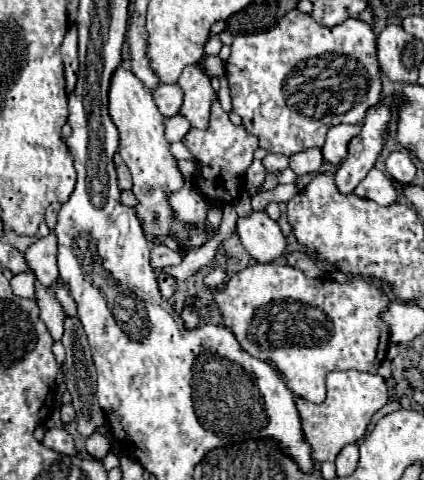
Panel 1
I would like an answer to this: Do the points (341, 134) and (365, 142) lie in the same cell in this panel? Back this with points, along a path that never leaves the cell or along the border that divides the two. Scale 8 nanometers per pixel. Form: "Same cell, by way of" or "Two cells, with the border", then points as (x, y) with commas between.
Two cells, with the border (335, 168), (337, 166), (340, 166), (348, 158), (349, 144), (352, 142), (352, 139), (354, 139), (354, 137), (357, 137), (360, 134), (361, 124)

